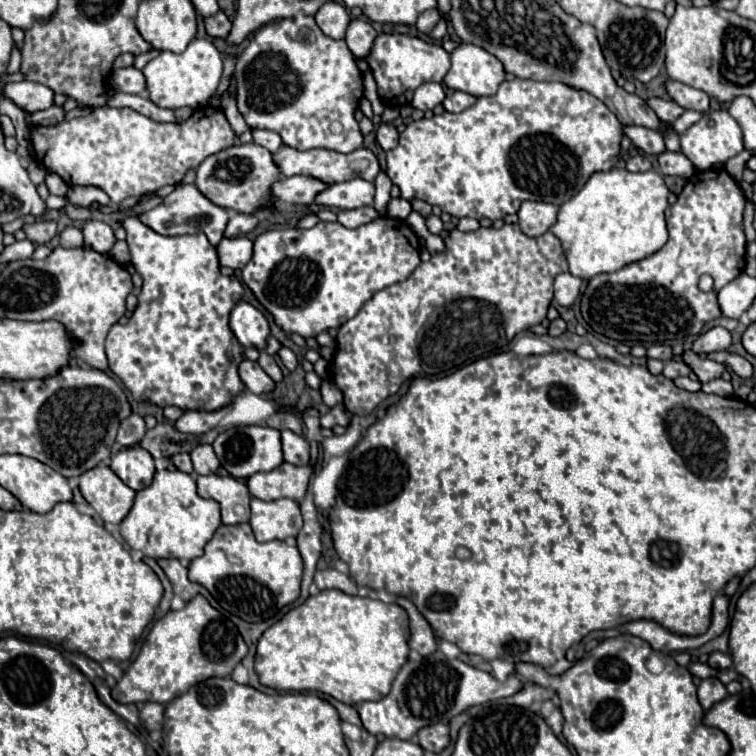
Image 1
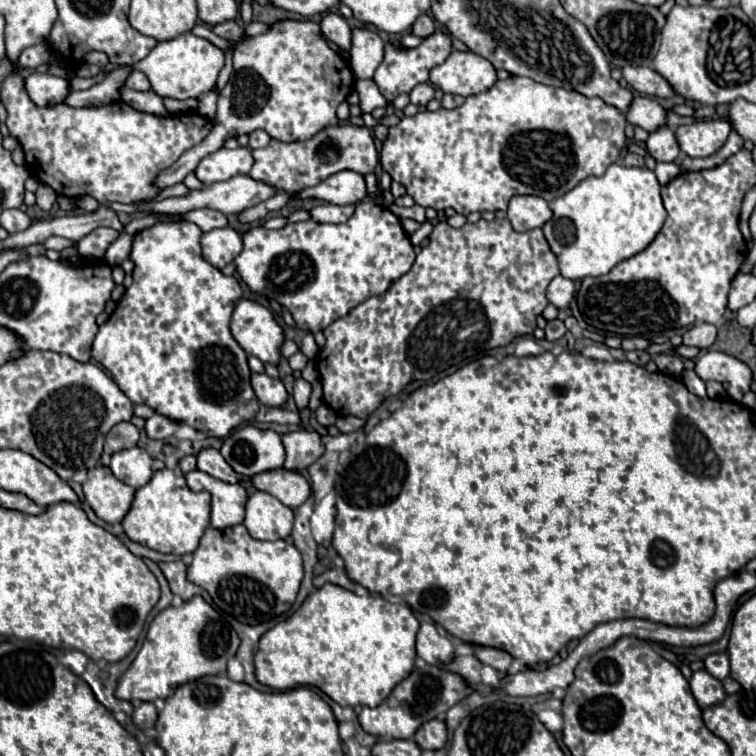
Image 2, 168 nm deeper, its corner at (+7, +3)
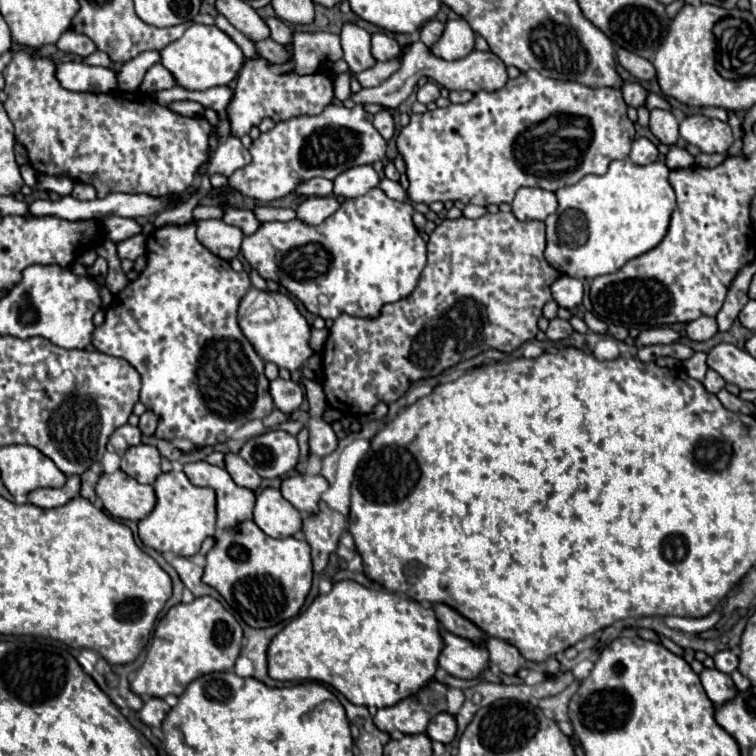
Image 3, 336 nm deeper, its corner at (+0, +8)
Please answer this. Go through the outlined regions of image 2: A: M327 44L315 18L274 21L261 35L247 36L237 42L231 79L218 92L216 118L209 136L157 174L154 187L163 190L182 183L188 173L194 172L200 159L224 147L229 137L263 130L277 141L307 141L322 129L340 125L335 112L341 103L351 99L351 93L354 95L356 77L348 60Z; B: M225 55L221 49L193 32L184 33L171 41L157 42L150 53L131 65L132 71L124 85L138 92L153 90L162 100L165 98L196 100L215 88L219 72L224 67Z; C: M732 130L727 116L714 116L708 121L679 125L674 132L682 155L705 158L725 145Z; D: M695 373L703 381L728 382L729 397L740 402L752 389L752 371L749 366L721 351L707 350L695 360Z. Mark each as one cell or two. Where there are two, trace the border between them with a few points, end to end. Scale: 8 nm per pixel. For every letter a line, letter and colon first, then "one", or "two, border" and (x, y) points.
A: one
B: two, border (132, 70), (140, 70), (149, 81), (151, 89)
C: one
D: one

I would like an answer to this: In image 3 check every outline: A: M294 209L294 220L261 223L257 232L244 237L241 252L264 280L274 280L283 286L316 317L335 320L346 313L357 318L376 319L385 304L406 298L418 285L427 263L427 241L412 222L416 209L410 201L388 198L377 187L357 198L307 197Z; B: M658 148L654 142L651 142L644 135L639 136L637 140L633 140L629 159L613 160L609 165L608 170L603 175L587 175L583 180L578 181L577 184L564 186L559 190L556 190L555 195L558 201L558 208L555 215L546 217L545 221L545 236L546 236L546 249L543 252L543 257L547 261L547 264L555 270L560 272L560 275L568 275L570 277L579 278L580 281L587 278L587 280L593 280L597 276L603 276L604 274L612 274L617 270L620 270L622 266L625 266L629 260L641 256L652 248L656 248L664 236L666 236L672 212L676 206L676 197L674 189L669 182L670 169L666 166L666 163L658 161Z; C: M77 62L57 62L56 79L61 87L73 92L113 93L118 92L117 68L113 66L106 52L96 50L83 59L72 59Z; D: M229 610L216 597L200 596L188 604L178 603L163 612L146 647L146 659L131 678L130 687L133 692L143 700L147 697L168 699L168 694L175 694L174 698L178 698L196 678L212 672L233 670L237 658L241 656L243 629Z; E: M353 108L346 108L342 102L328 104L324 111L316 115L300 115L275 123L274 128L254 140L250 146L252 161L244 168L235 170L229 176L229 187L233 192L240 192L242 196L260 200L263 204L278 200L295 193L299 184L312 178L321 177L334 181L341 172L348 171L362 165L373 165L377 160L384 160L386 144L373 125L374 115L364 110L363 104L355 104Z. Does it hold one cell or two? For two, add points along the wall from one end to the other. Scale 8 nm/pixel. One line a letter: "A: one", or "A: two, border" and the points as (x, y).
A: two, border (340, 200), (337, 208), (320, 223), (309, 224), (296, 219)
B: two, border (628, 159), (640, 165), (657, 161)
C: two, border (80, 60), (90, 65), (112, 66)
D: one
E: one

